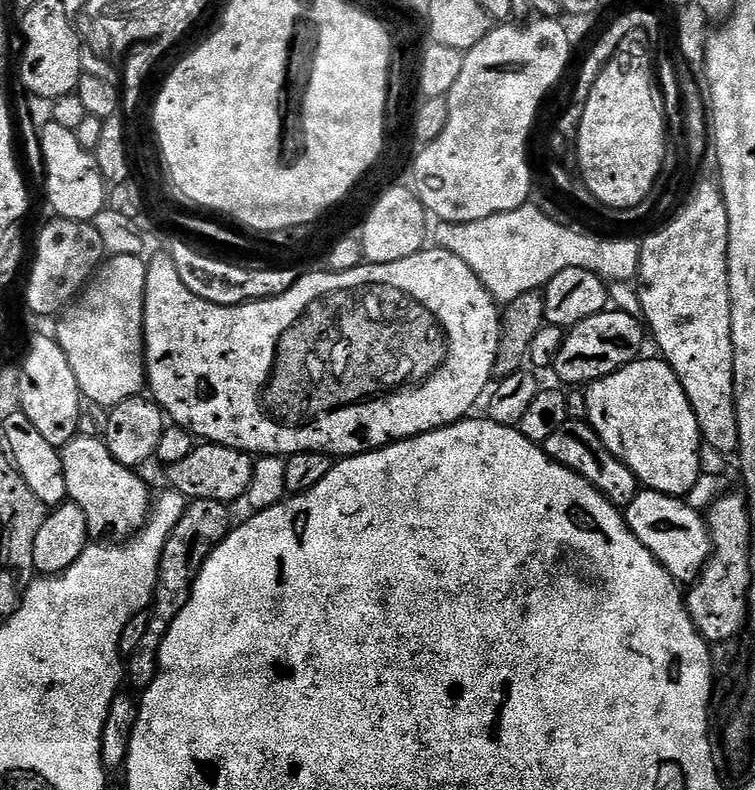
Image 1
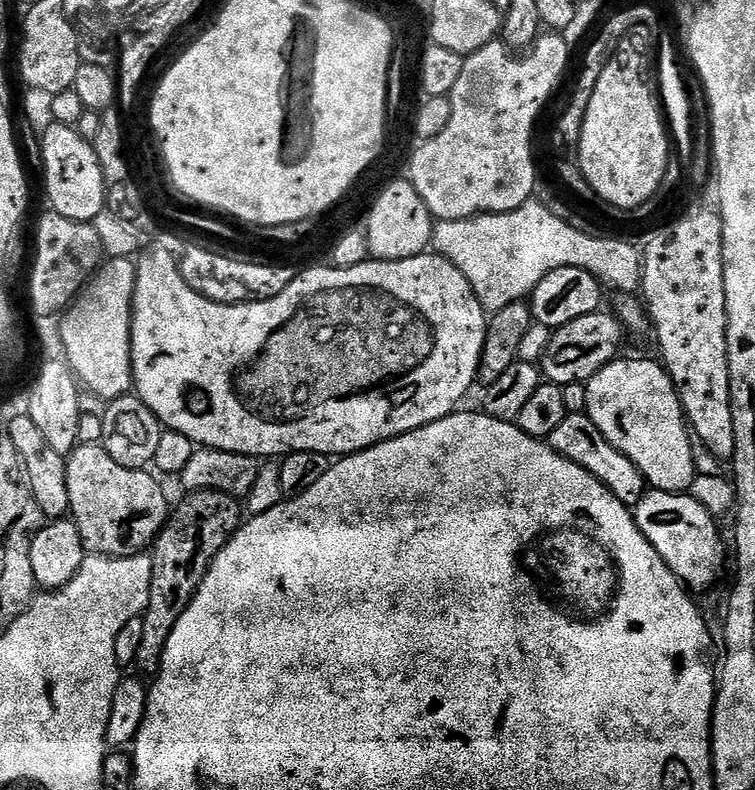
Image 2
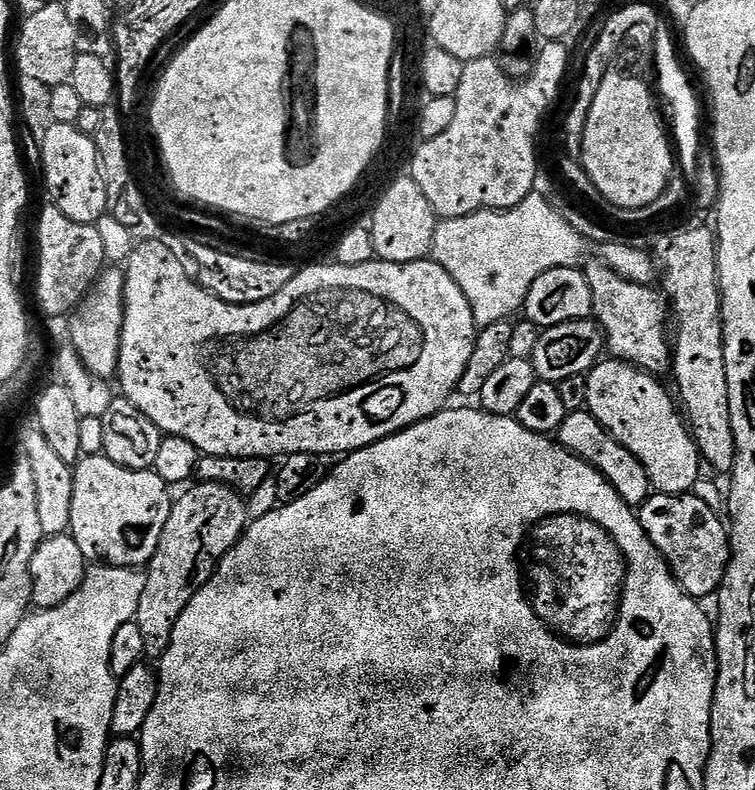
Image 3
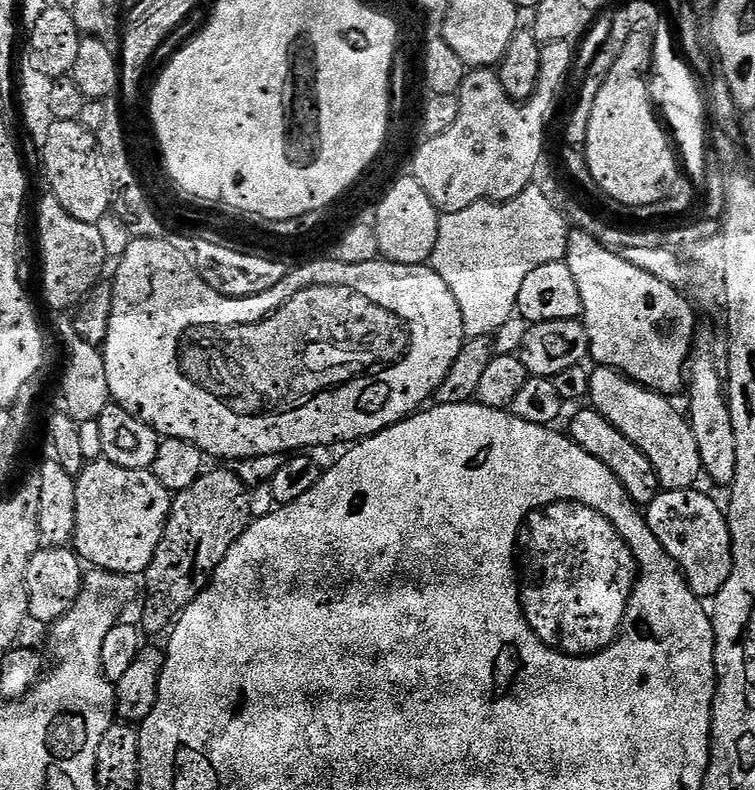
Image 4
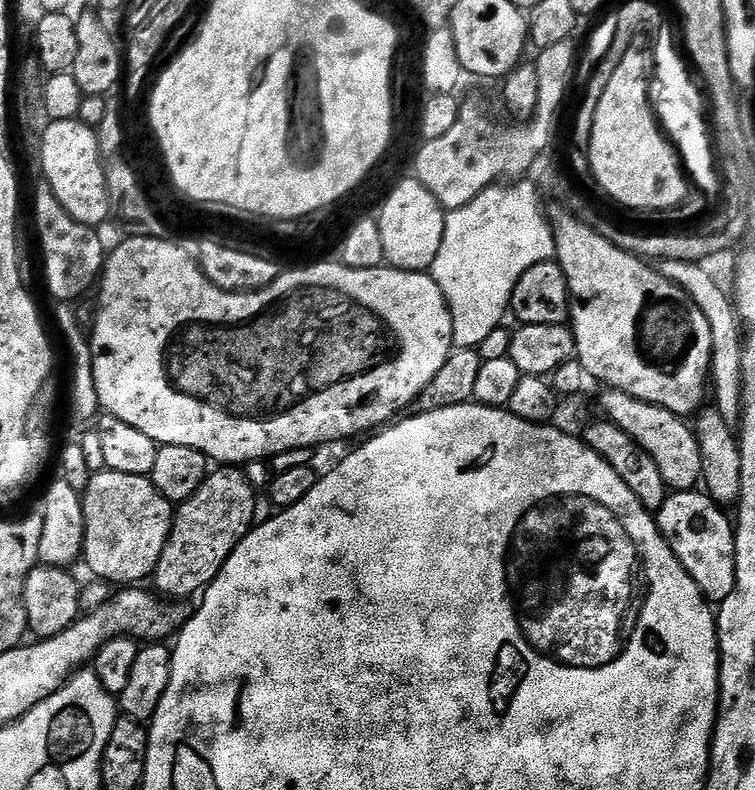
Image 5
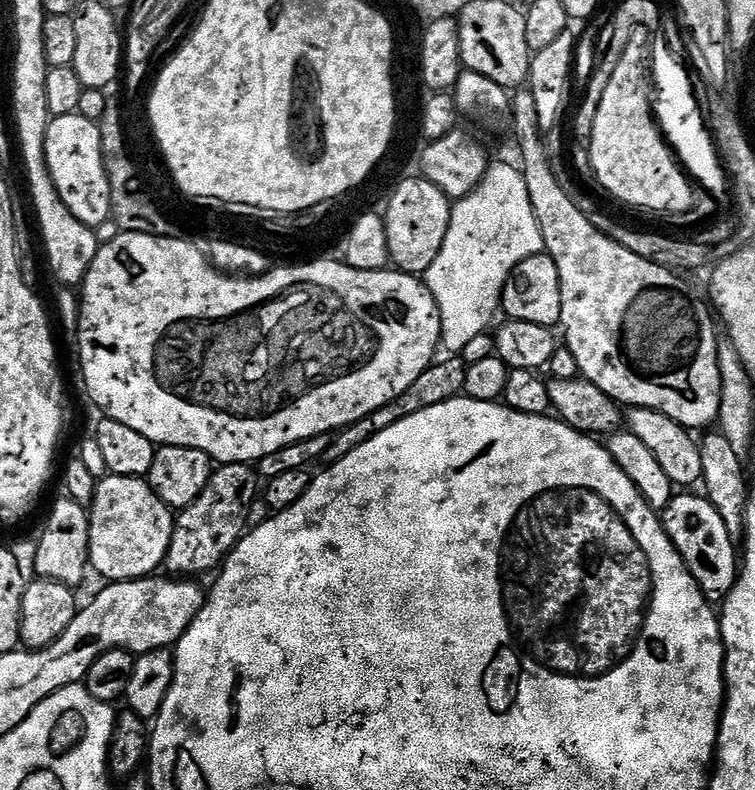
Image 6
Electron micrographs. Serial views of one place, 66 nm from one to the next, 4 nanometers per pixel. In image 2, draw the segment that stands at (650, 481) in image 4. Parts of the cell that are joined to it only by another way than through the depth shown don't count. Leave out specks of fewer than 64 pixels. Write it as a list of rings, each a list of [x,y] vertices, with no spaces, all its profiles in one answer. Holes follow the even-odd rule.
[[[584,412],[568,413],[554,429],[554,434],[548,436],[546,443],[558,454],[570,458],[570,462],[582,466],[582,470],[590,470],[590,474],[594,474],[594,478],[598,478],[598,482],[602,482],[602,486],[606,486],[606,490],[610,490],[610,494],[614,494],[614,498],[627,508],[635,510],[638,502],[642,502],[646,491],[642,470],[638,470],[622,450],[610,446],[610,442],[606,442],[606,434],[602,434],[602,430],[598,430]]]

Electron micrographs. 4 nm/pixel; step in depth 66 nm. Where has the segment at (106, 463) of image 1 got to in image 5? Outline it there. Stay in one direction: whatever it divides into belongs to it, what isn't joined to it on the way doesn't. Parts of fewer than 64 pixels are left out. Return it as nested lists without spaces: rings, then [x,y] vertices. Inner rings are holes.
[[[104,469],[102,472],[93,473],[81,500],[83,517],[86,518],[82,558],[91,572],[108,582],[120,584],[116,586],[132,586],[141,583],[140,580],[144,578],[149,579],[169,538],[175,515],[173,503],[154,486],[151,477]]]

